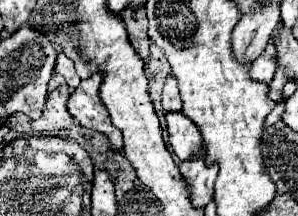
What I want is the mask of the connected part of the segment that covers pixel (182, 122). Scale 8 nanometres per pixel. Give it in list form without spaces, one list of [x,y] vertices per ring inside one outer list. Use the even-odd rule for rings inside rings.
[[[165,113],[167,131],[169,131],[169,145],[179,161],[193,159],[201,151],[201,135],[197,125],[187,119],[183,113]]]

